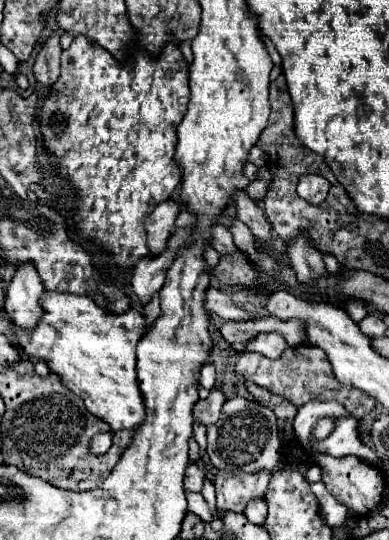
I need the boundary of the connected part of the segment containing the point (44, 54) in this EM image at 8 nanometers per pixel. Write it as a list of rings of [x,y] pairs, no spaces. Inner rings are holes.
[[[52,33],[44,41],[44,45],[40,47],[36,63],[34,63],[34,75],[36,75],[38,83],[52,85],[58,79],[58,75],[60,75],[60,53],[62,53],[60,37],[58,37],[58,33]]]

